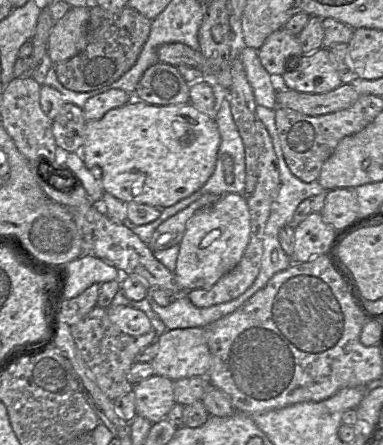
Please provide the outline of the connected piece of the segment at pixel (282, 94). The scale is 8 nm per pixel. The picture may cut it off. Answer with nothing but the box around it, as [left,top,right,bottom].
[277,84,361,116]

